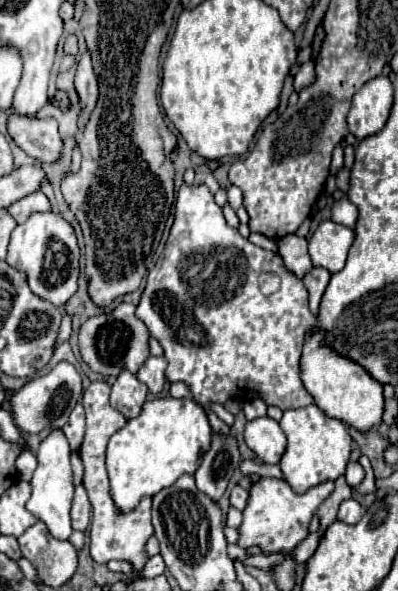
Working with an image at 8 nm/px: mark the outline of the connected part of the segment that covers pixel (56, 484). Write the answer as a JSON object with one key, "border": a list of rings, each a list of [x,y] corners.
{"border":[[[55,429],[41,445],[39,445],[39,451],[37,451],[37,469],[33,473],[33,479],[31,479],[31,487],[33,487],[33,493],[31,493],[31,499],[27,501],[27,509],[37,517],[41,519],[49,533],[55,537],[55,539],[61,539],[61,541],[67,541],[73,533],[73,527],[71,527],[71,503],[73,503],[73,471],[71,471],[71,463],[69,463],[69,443],[63,435],[61,429]]]}

